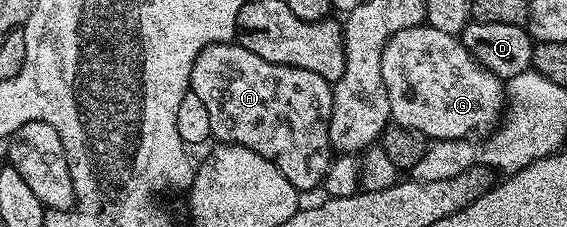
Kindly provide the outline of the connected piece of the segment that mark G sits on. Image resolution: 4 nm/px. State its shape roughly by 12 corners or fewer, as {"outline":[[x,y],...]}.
{"outline":[[425,24],[388,40],[393,125],[428,140],[493,131],[503,79]]}

